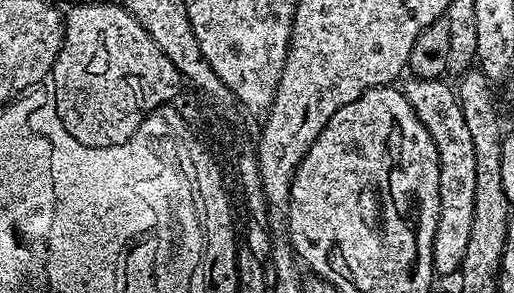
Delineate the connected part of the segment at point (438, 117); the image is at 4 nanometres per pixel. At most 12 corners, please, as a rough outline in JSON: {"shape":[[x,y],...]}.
{"shape":[[407,98],[440,164],[432,271],[459,274],[474,220],[474,142],[459,101]]}

